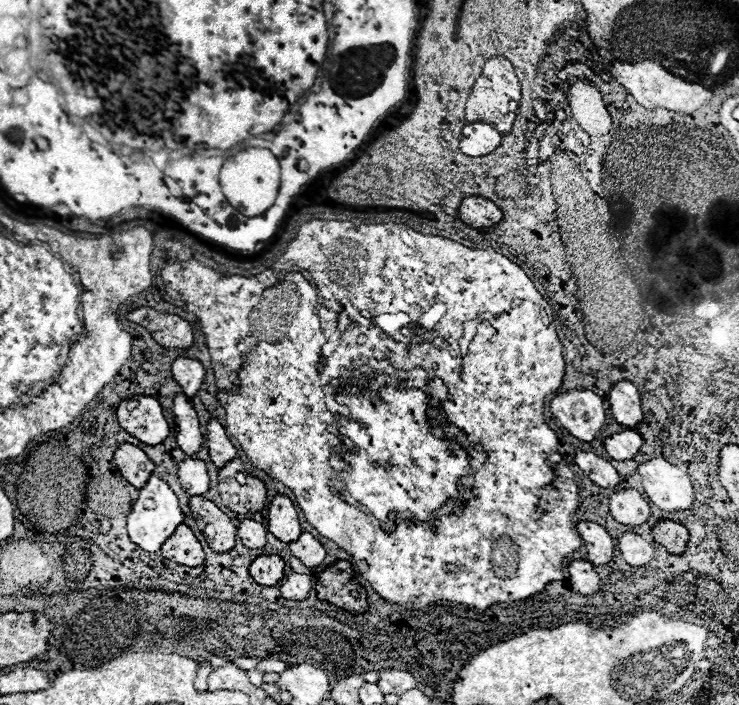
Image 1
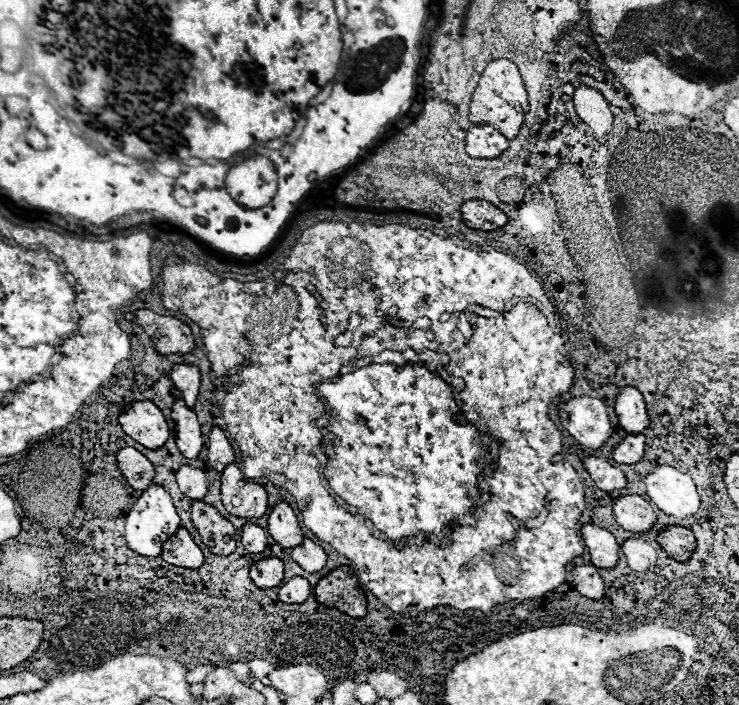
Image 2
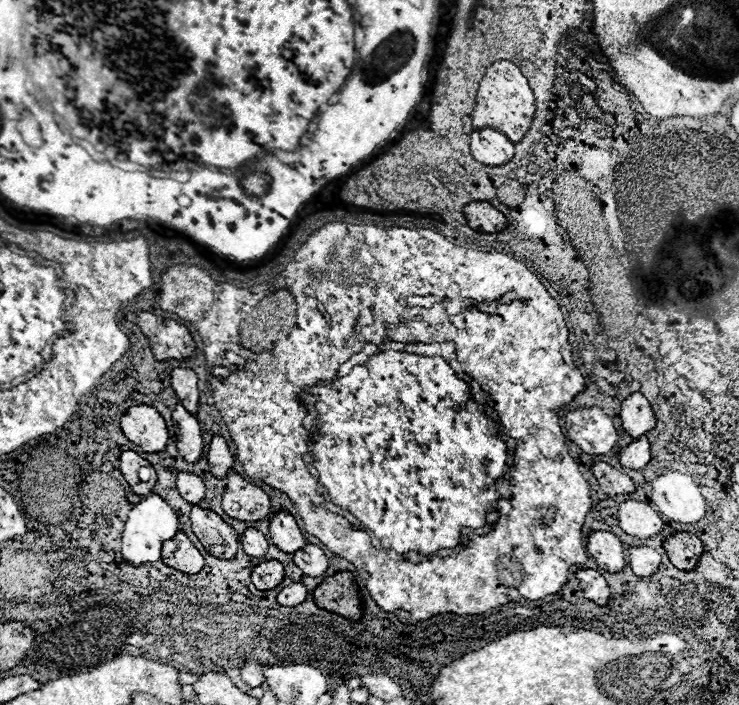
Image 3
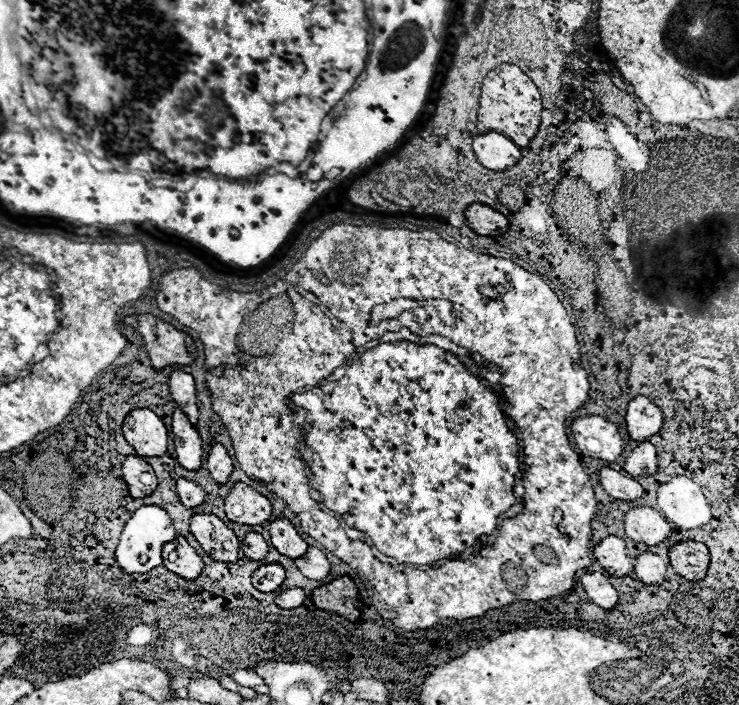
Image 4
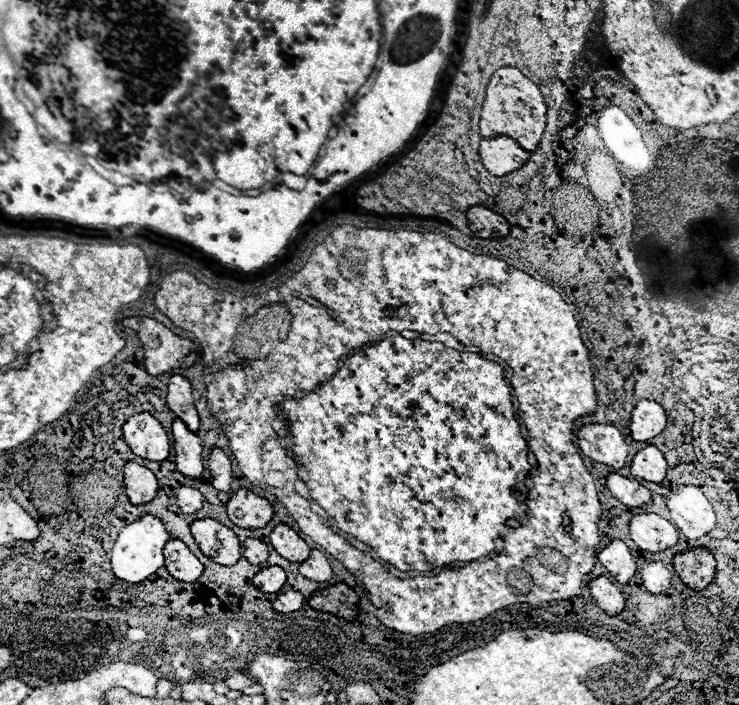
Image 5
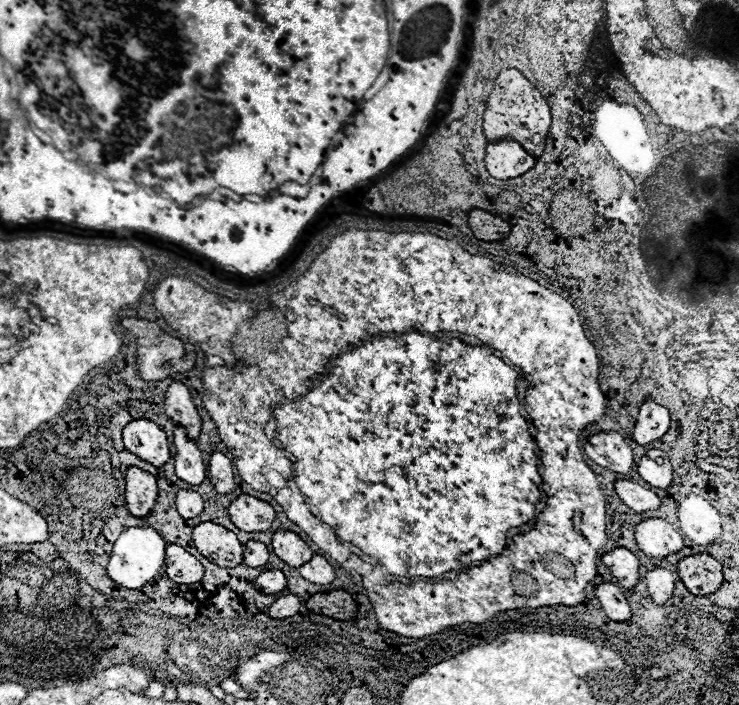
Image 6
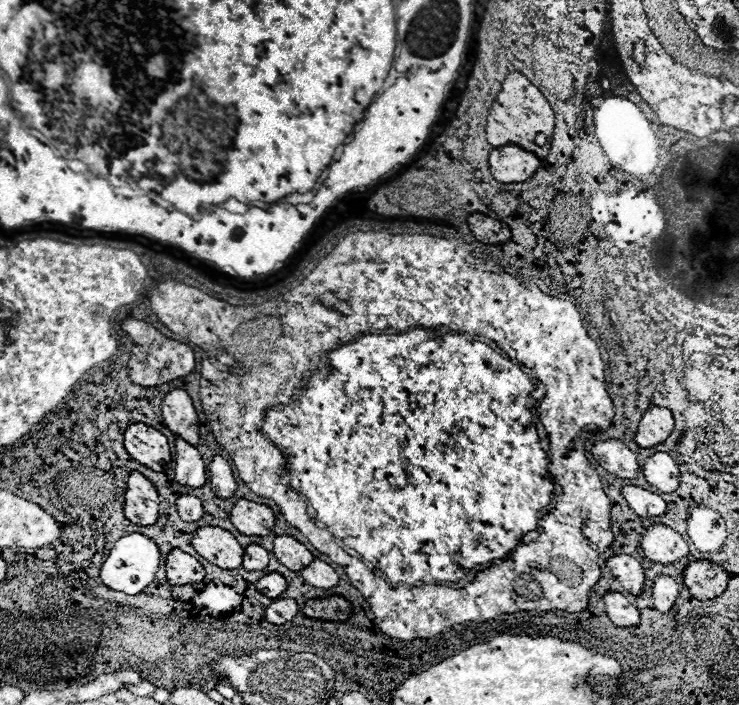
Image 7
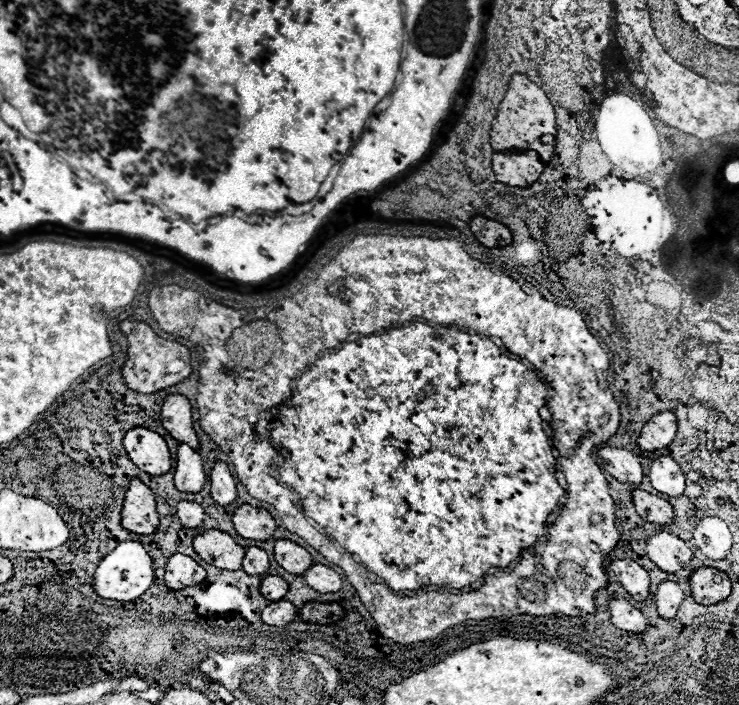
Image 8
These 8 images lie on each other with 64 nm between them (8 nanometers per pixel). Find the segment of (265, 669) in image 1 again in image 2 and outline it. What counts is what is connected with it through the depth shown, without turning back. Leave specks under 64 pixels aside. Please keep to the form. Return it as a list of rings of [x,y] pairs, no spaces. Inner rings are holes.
[[[252,660],[252,662],[248,662],[248,666],[250,666],[250,674],[258,680],[262,680],[270,670],[276,668],[276,664],[270,664],[266,660]]]

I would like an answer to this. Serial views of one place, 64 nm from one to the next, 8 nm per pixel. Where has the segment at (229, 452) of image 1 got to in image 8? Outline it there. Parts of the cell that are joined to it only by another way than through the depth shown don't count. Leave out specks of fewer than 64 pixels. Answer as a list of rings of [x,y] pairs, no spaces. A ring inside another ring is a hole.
[[[216,462],[210,472],[210,496],[218,506],[228,506],[236,500],[236,482],[224,462]]]

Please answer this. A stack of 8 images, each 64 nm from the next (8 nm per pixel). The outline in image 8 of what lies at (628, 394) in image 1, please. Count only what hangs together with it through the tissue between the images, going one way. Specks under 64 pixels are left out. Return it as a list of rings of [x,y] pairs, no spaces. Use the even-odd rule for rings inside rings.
[[[660,412],[650,418],[650,422],[642,428],[642,434],[638,438],[638,446],[644,452],[654,452],[668,448],[676,436],[678,420],[672,412]]]

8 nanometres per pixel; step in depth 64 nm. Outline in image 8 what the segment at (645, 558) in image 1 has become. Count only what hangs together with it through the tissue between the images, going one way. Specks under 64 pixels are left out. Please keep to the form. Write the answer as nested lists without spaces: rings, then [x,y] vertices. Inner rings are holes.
[[[662,582],[658,586],[654,598],[656,598],[656,610],[658,610],[660,618],[672,622],[684,600],[684,592],[680,590],[680,586],[676,582]]]

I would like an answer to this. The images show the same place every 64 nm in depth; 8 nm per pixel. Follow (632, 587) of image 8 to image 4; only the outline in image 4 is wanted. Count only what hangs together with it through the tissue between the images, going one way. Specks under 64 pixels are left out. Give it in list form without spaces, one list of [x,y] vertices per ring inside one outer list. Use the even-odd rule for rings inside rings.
[[[606,536],[602,542],[598,542],[594,546],[594,558],[614,578],[624,578],[634,572],[632,558],[626,554],[626,542],[618,536]]]

